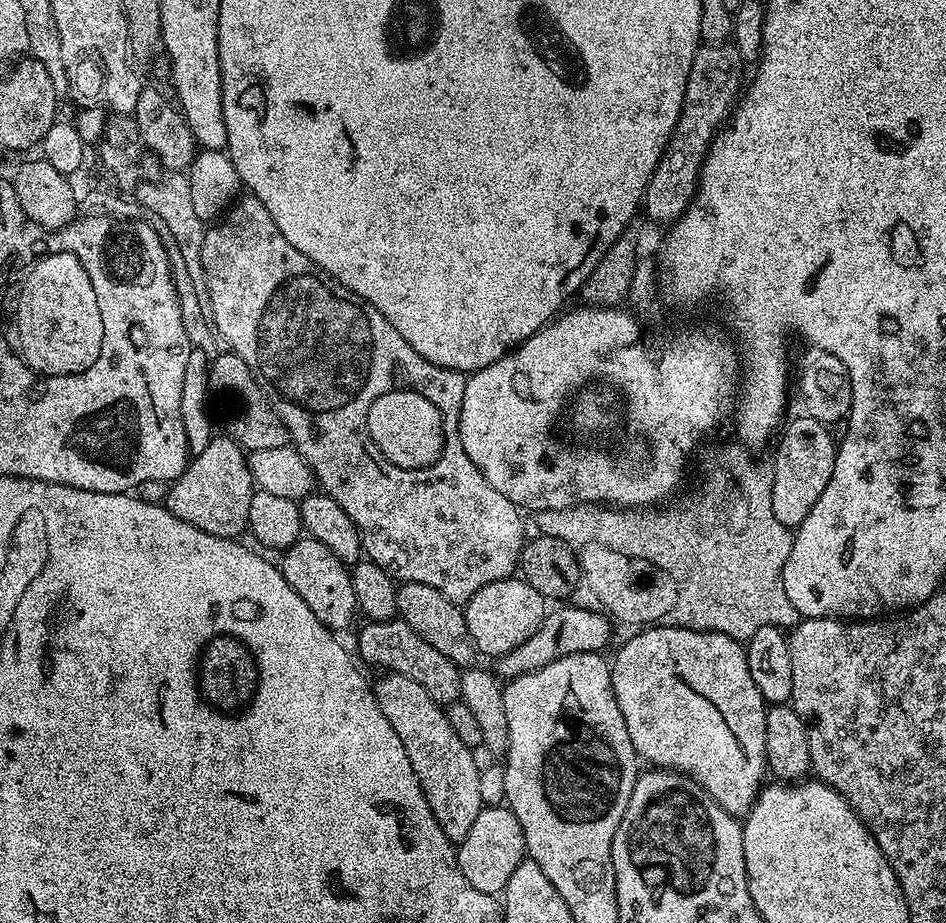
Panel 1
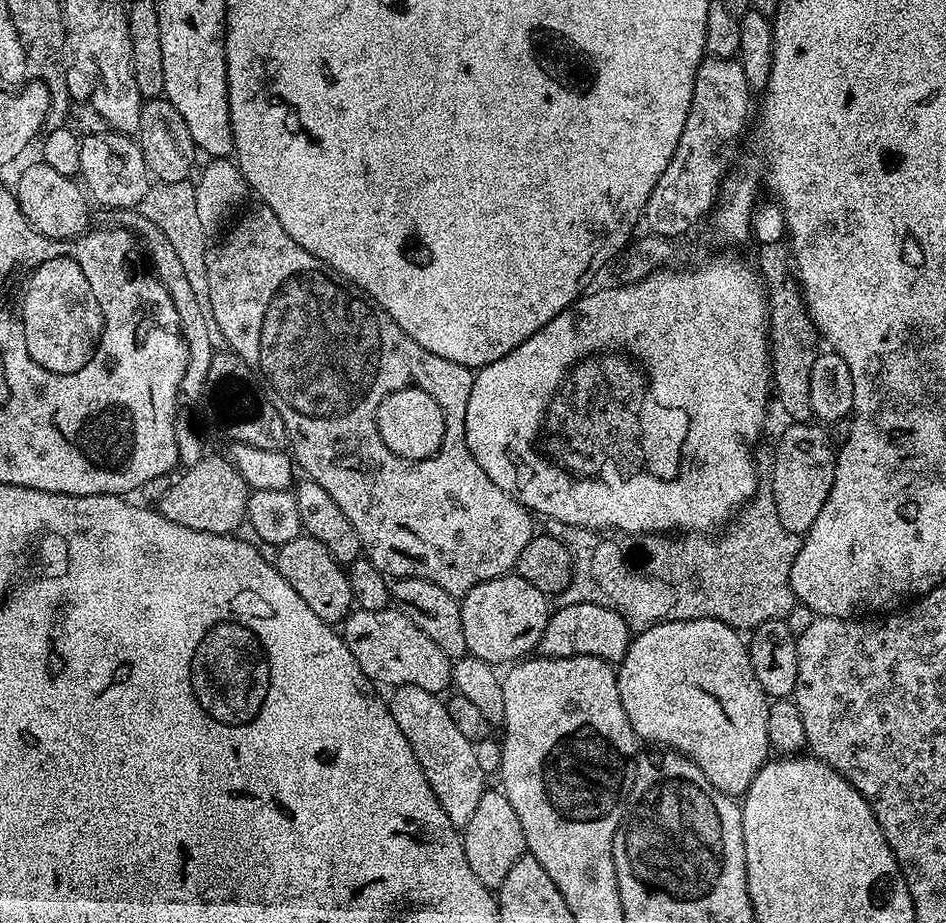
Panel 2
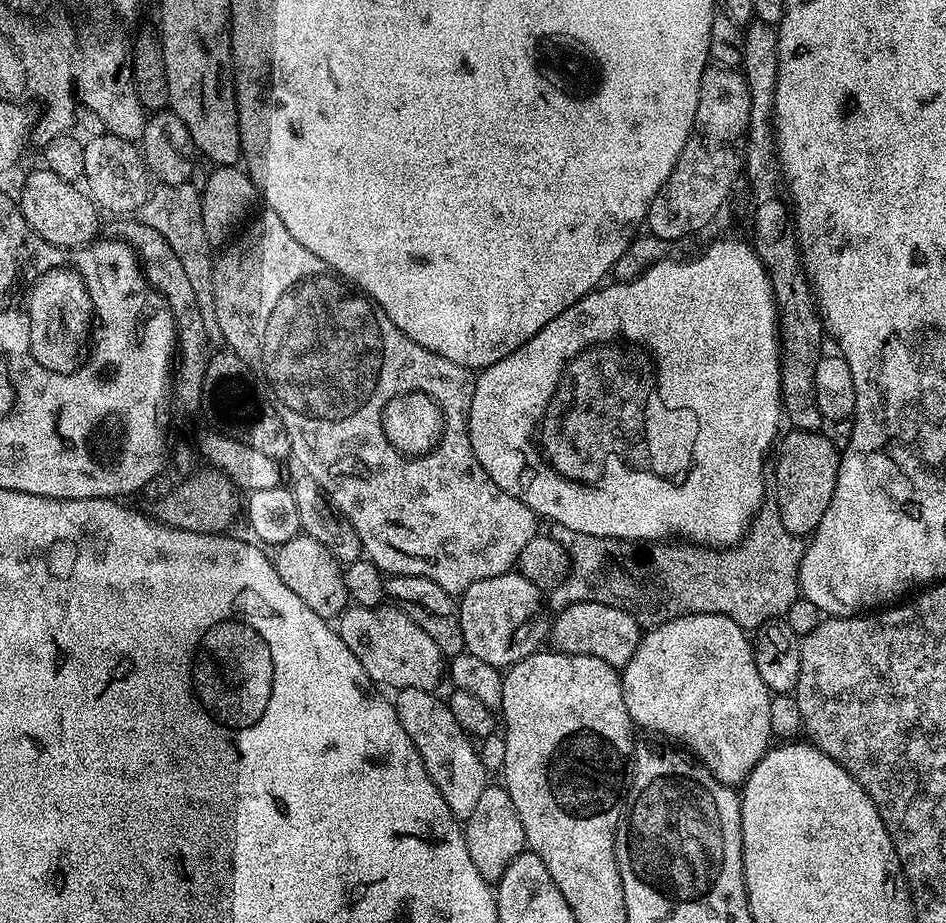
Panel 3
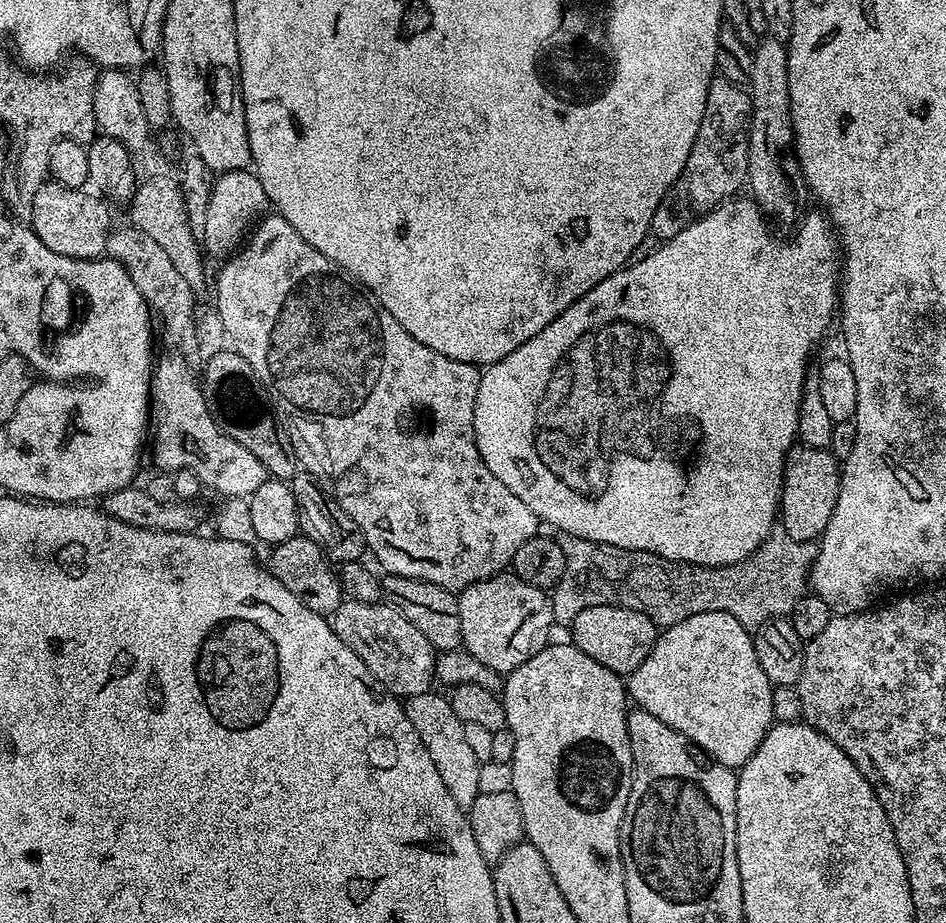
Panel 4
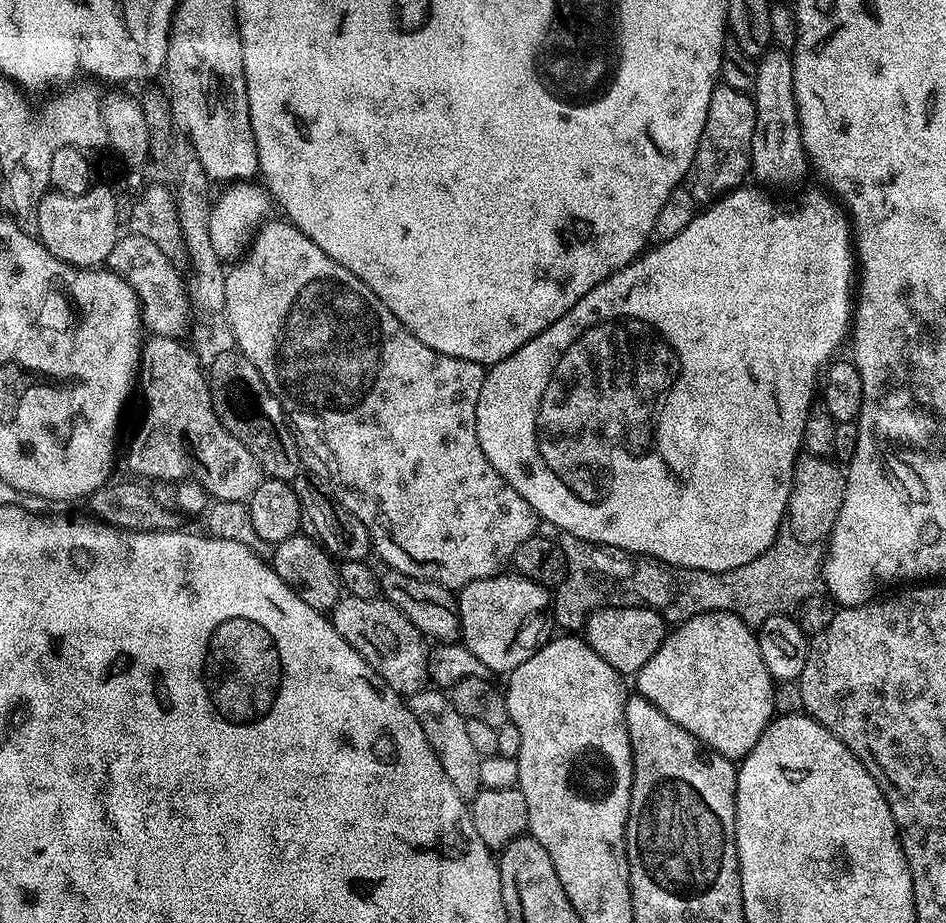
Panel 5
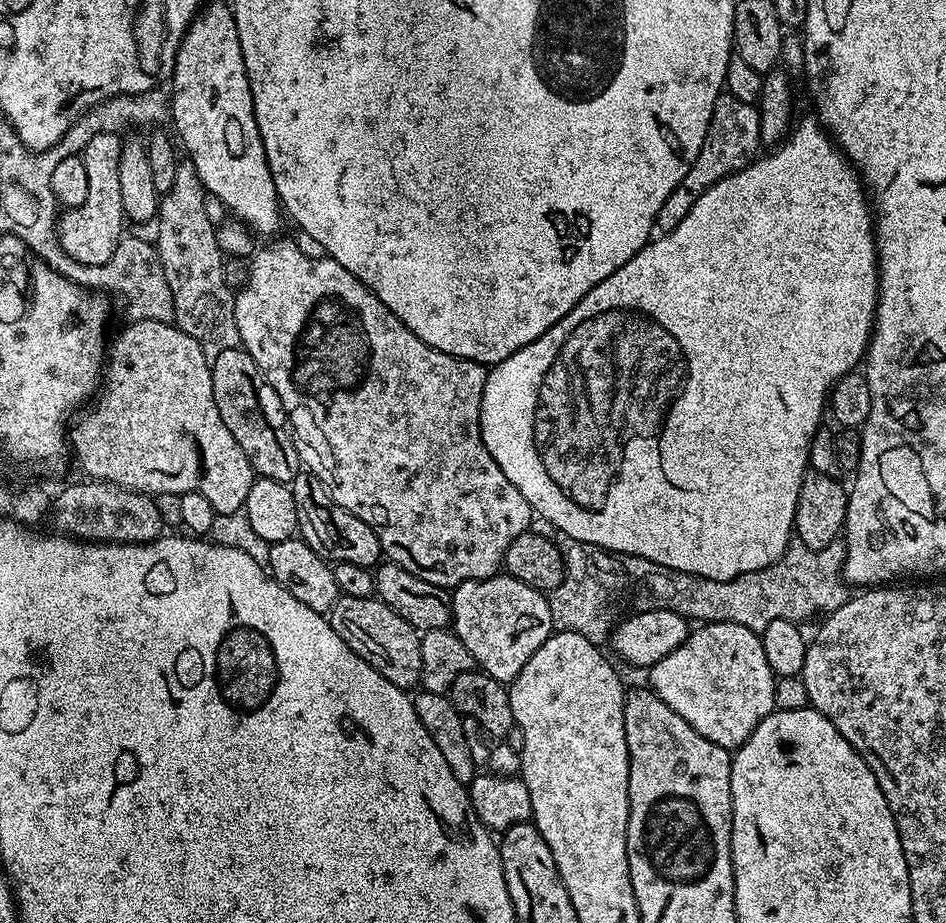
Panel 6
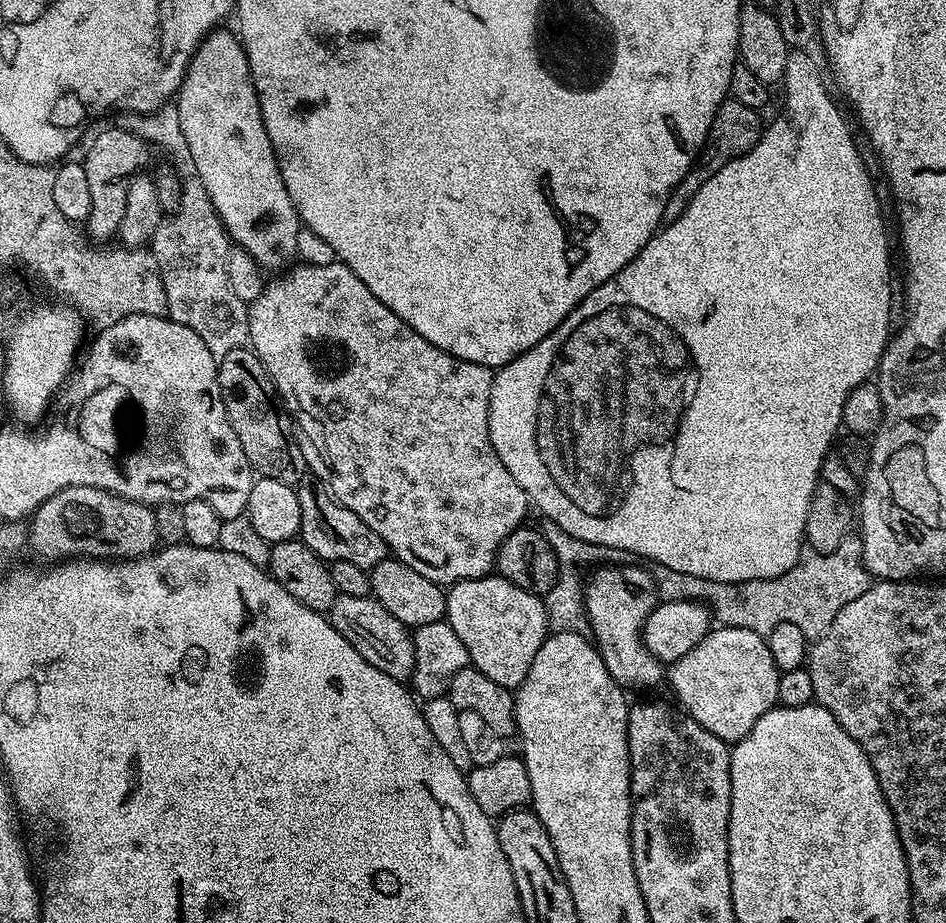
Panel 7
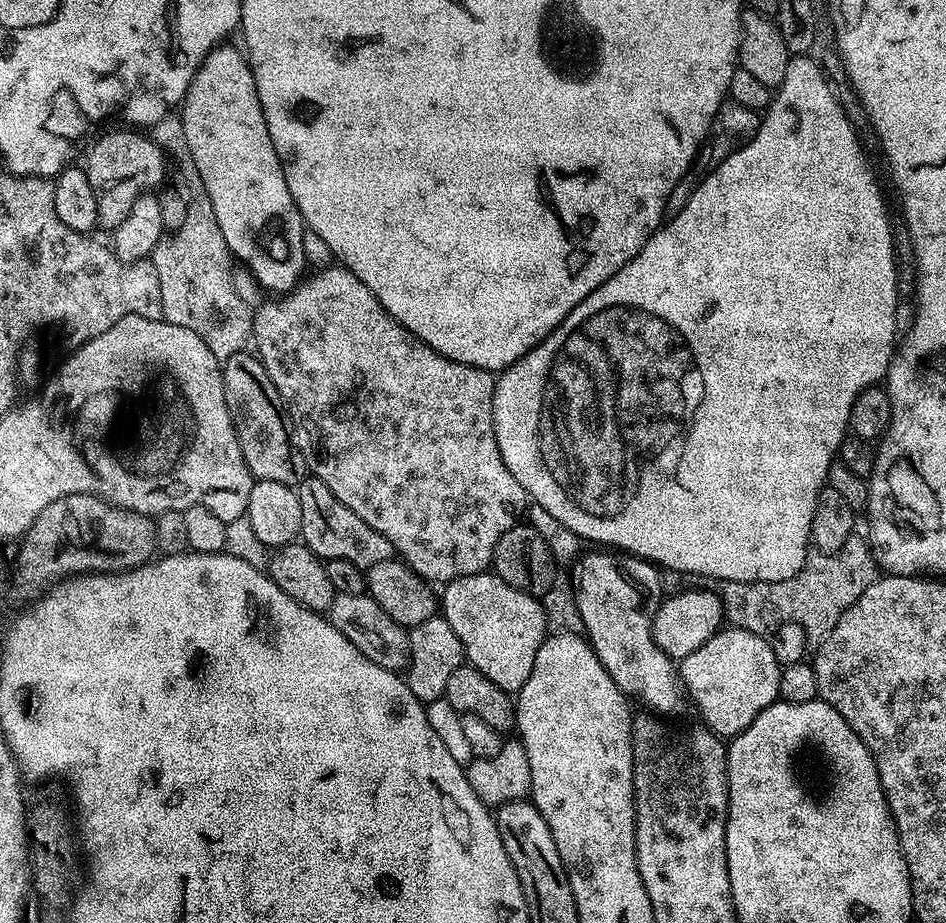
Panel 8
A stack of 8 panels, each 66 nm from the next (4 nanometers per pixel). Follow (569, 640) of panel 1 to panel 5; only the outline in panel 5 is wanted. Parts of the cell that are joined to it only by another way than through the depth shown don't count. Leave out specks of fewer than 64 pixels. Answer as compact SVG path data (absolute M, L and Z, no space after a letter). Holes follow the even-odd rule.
M602 608L586 621L586 639L594 654L601 656L621 674L635 674L654 658L670 628L663 616L649 608Z

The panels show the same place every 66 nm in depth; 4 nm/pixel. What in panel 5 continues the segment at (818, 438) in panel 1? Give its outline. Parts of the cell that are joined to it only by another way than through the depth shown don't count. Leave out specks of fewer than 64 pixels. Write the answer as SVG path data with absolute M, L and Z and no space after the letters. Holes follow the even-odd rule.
M804 454L797 460L792 475L786 524L798 542L820 546L831 537L834 522L838 522L838 510L842 510L845 479L841 465L831 459Z

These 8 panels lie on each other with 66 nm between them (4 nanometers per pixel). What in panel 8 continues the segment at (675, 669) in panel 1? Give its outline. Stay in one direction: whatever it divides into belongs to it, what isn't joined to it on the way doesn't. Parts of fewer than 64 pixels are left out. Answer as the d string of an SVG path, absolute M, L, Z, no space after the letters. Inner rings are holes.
M731 626L721 627L709 640L704 642L694 654L686 654L684 660L679 661L678 671L683 689L692 695L696 708L708 731L716 733L721 738L731 738L744 732L771 704L780 700L780 665L774 658L771 643L758 634L750 634L741 628Z

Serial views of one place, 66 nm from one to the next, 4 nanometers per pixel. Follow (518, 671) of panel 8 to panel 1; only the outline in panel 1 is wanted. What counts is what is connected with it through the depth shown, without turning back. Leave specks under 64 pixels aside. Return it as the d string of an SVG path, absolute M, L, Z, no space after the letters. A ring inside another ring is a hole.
M509 578L490 582L490 586L482 586L474 598L463 605L466 626L470 630L470 638L476 645L481 657L495 658L514 650L514 646L522 646L538 626L542 626L546 615L546 601L534 586L519 578Z

